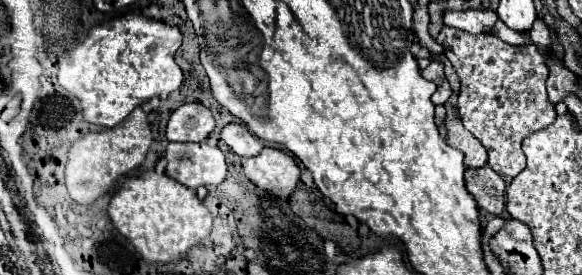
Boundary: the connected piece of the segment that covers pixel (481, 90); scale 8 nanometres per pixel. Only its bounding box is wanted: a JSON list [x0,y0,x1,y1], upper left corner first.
[436,27,556,177]

